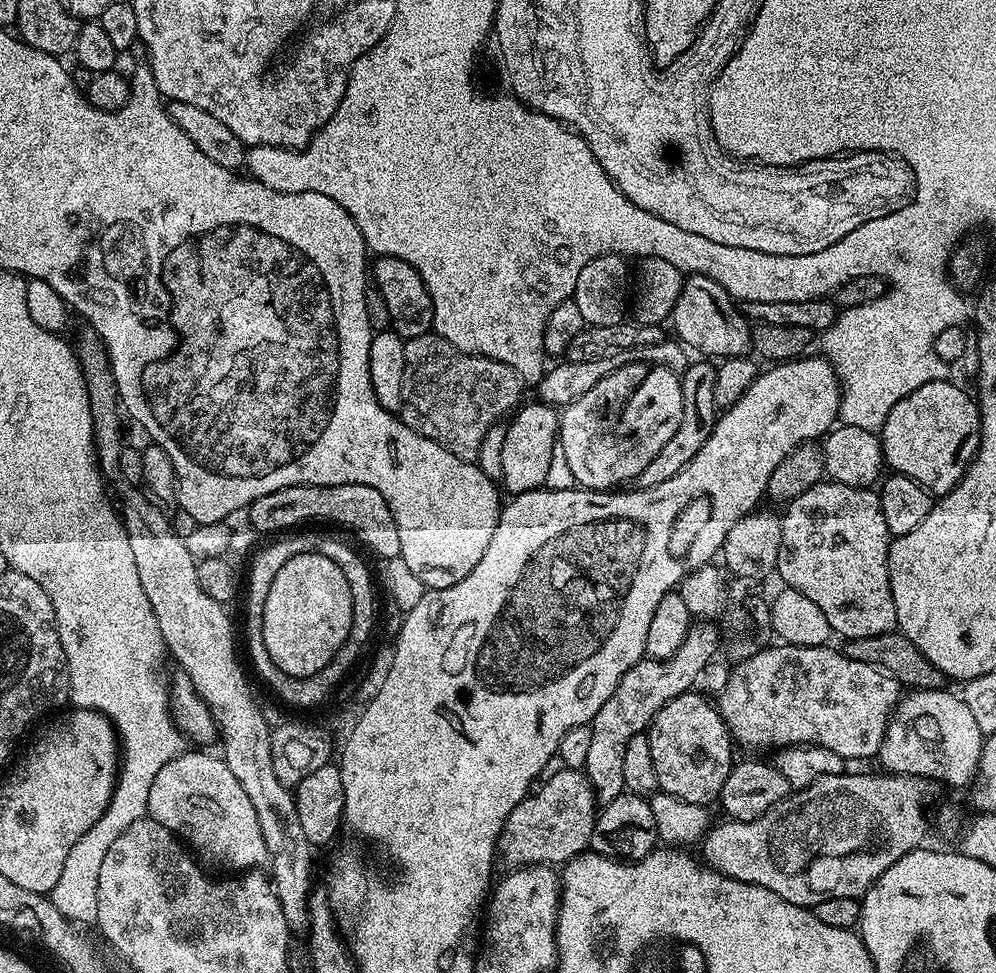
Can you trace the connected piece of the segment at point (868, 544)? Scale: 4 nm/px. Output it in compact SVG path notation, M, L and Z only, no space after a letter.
M821 482L806 494L787 505L788 513L780 520L781 548L778 550L775 575L781 576L787 587L806 594L830 622L833 633L845 641L882 635L896 628L896 611L888 577L888 546L890 537L886 518L882 518L879 491L852 482Z

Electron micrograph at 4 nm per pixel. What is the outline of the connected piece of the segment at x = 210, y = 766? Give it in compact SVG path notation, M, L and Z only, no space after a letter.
M208 750L196 751L185 751L154 774L147 815L194 850L201 865L225 868L228 874L256 870L259 864L267 865L266 841L254 805L243 790L243 782L219 755L211 756L212 752Z

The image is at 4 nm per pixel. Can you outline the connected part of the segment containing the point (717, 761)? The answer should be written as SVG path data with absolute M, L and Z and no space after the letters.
M696 690L683 692L678 698L666 702L662 710L658 710L658 714L646 729L646 735L650 742L650 754L654 758L654 774L659 791L668 792L682 802L705 806L711 805L711 800L713 803L719 797L734 763L734 757L732 757L734 737L729 732L719 707L713 701L711 704L706 697L699 696Z

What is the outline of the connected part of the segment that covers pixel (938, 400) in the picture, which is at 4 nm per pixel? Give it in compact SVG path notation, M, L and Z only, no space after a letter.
M951 379L935 380L934 382L926 382L926 386L918 386L918 390L914 390L914 394L906 394L906 398L902 398L902 402L898 402L898 406L894 406L894 410L890 410L890 414L886 418L884 427L880 429L878 435L880 444L884 447L884 463L893 473L901 476L909 476L914 482L921 484L924 489L931 492L933 497L939 498L944 496L950 490L954 490L956 483L963 478L964 473L969 464L977 457L980 449L980 404L972 401L958 385L952 384Z

